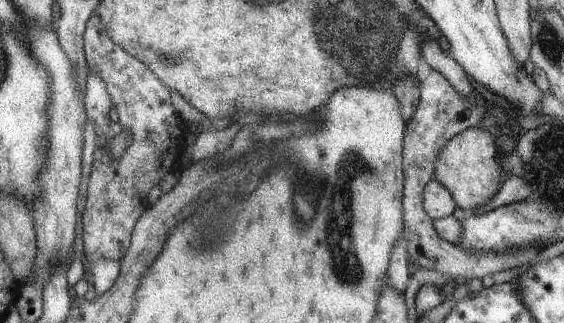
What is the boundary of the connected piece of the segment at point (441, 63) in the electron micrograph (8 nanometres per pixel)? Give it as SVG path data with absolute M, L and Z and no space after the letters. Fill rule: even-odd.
M431 41L423 43L423 45L421 45L421 55L423 55L423 59L427 61L427 65L429 65L431 69L435 69L435 71L441 73L447 81L451 81L453 87L459 87L459 93L461 93L463 97L469 97L469 95L473 93L473 89L469 87L469 83L467 83L467 79L465 79L465 75L467 75L465 69L463 69L449 53L443 53L437 43L431 43Z

